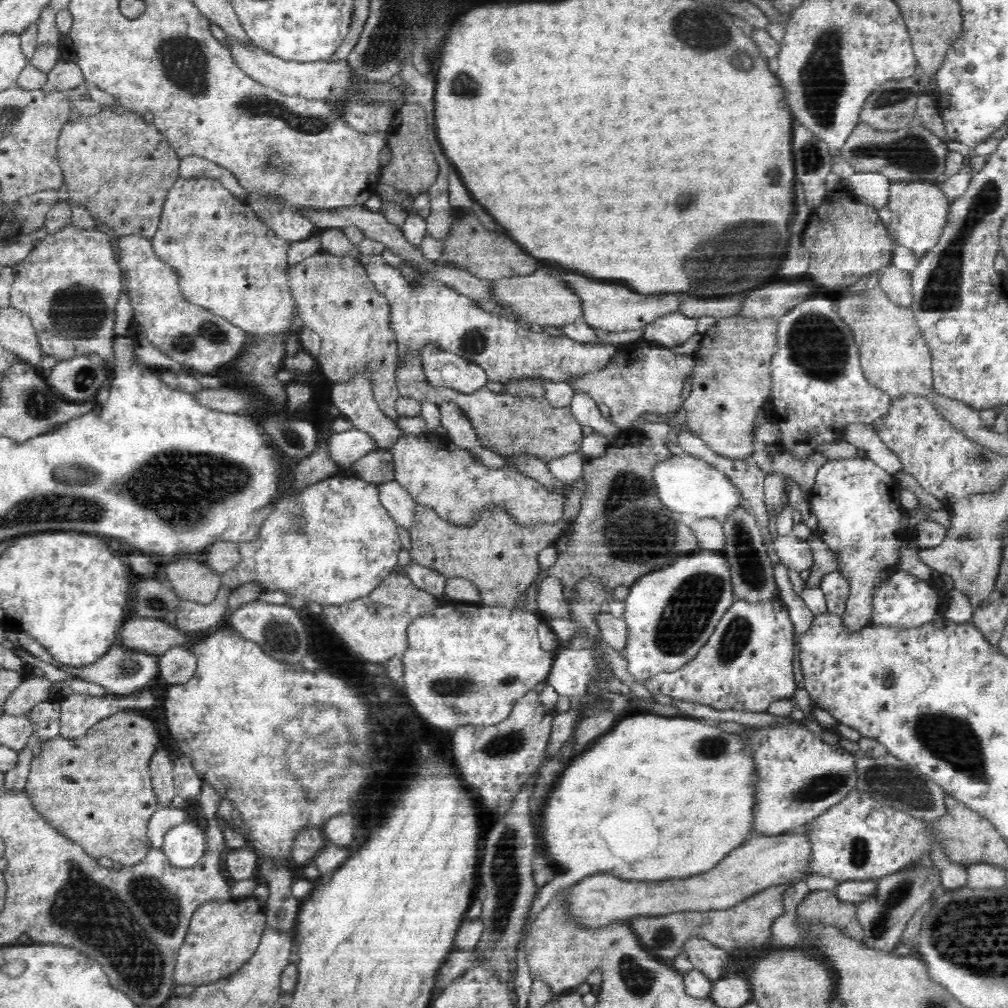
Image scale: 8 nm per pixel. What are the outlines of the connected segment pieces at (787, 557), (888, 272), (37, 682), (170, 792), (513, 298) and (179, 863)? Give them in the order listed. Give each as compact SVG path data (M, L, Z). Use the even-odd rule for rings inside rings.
M777 535L773 538L772 544L774 544L774 551L780 557L780 562L784 563L787 568L800 573L814 566L814 556L804 536Z
M890 264L885 266L878 280L878 287L888 295L888 298L899 307L910 308L913 303L911 274L898 270Z
M38 672L24 678L4 702L2 714L27 715L33 706L50 699L48 692L54 684Z
M158 750L149 764L151 785L155 790L159 807L167 807L175 796L175 776L172 776L172 760L166 752Z
M539 270L528 276L506 277L493 281L494 300L500 302L504 308L514 310L524 322L548 324L558 328L581 318L580 297L576 296L564 281L550 277L547 272Z
M192 819L170 827L161 846L170 864L182 869L195 867L206 848L205 829L194 824Z

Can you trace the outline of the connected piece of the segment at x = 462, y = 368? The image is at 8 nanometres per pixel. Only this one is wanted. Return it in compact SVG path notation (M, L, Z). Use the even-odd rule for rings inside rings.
M430 342L420 352L422 368L430 386L450 388L470 394L485 387L489 381L485 370L453 352Z

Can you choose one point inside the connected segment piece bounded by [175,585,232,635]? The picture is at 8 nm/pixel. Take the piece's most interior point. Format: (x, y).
(192, 617)

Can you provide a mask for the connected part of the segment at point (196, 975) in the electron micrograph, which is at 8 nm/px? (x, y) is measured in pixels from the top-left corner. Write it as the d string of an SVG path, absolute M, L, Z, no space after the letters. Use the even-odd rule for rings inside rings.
M253 896L236 899L235 901L210 901L200 906L192 915L188 932L184 942L177 952L176 966L173 981L175 986L202 986L213 984L221 978L228 978L230 975L240 971L244 963L248 962L256 952L261 941L262 933L266 926L265 905L260 905Z

